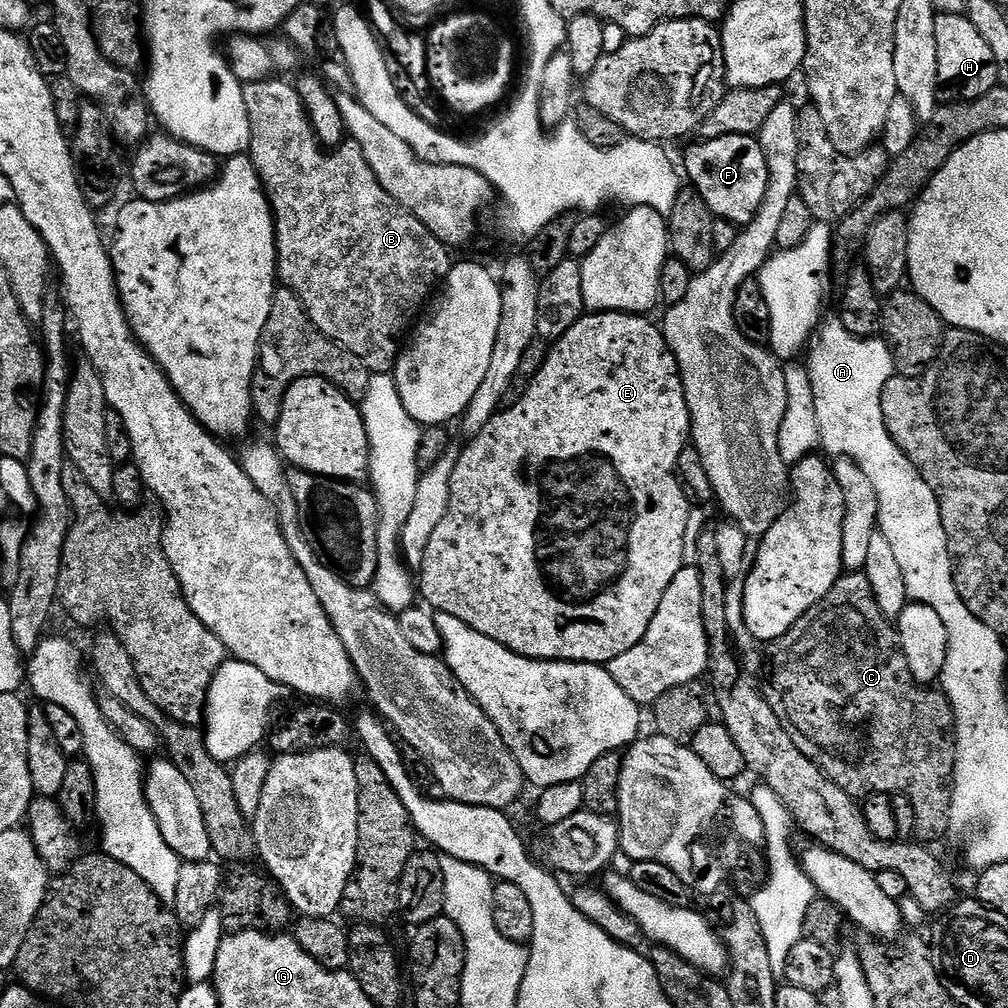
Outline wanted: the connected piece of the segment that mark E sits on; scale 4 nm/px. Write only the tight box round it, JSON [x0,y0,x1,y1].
[418,312,692,666]

